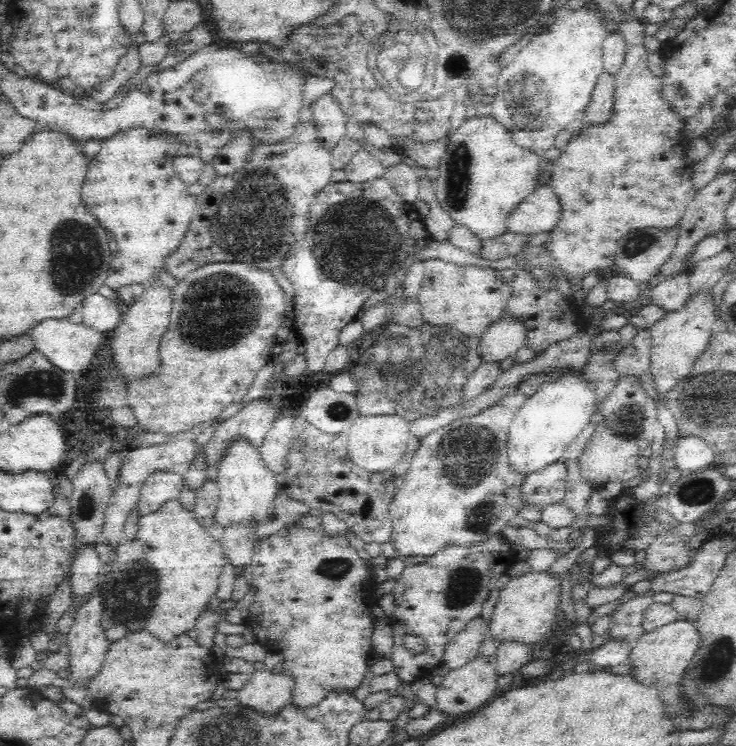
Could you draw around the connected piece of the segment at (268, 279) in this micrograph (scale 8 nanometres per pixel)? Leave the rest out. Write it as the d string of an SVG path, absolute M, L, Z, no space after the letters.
M212 263L195 268L188 276L179 280L171 291L171 311L169 314L168 326L160 342L160 354L162 360L161 376L156 379L139 380L127 388L127 405L132 407L134 417L142 426L151 432L163 433L166 435L176 435L195 428L199 424L204 424L208 420L215 420L222 414L228 406L239 403L243 397L252 389L252 382L258 372L265 364L272 360L276 354L277 343L275 339L276 330L283 326L282 318L288 304L285 301L285 294L276 279L270 272L262 272L253 265L242 263Z

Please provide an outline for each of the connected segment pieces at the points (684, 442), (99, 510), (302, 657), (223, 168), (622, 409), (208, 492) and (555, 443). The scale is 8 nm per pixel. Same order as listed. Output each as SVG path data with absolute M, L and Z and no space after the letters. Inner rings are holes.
M689 437L676 442L674 467L681 470L682 473L706 470L715 461L719 461L719 454L713 451L701 439Z
M88 462L72 480L70 519L84 545L97 547L104 532L105 511L112 498L111 484L103 463Z
M287 527L280 530L278 534L266 538L264 542L255 544L253 550L252 562L246 566L242 573L241 579L245 584L252 584L256 589L256 596L253 605L249 609L249 616L243 622L255 634L255 640L262 646L276 650L284 656L282 664L282 672L279 674L284 678L289 678L293 682L293 693L291 705L299 710L310 710L316 708L326 696L330 694L350 694L354 690L364 684L366 676L368 676L368 664L374 660L375 656L372 648L372 630L374 628L374 621L372 619L372 607L376 605L376 600L373 598L375 581L371 575L366 571L364 561L358 557L357 551L354 550L348 543L348 540L342 537L326 536L319 528L306 529L302 527Z
M234 138L220 150L212 163L212 170L216 172L218 178L234 175L247 163L250 150L252 149L249 138Z
M625 377L618 380L617 386L598 408L602 420L598 420L590 443L580 456L583 478L598 481L598 484L624 482L634 478L642 469L647 469L651 458L662 455L665 429L657 420L656 409L657 402L643 390L642 378ZM648 430L650 436L642 436L642 432Z
M214 482L204 483L196 491L196 502L192 508L194 520L199 524L201 531L205 534L212 534L210 530L219 526L216 521L216 508L219 500L219 486Z
M580 377L565 378L547 384L514 415L508 430L506 454L510 472L528 477L553 462L562 461L566 447L578 437L590 416L596 411L595 394L591 386Z

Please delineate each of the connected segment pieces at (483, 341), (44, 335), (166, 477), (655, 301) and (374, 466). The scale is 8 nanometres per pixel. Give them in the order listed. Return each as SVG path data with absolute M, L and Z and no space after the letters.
M511 318L499 319L479 338L478 354L482 364L499 364L522 348L524 327Z
M68 317L44 320L30 330L28 337L35 350L40 352L50 364L63 372L75 375L79 375L92 364L92 360L98 352L98 346L102 342L102 333L84 326L83 323L71 323L68 321Z
M156 469L144 480L138 500L138 514L156 512L166 502L178 500L184 490L184 478L180 473Z
M680 274L656 284L650 290L651 304L661 308L665 313L676 312L689 300L688 274Z
M358 415L347 431L347 451L352 464L366 472L391 471L406 452L412 434L409 422L396 415Z

